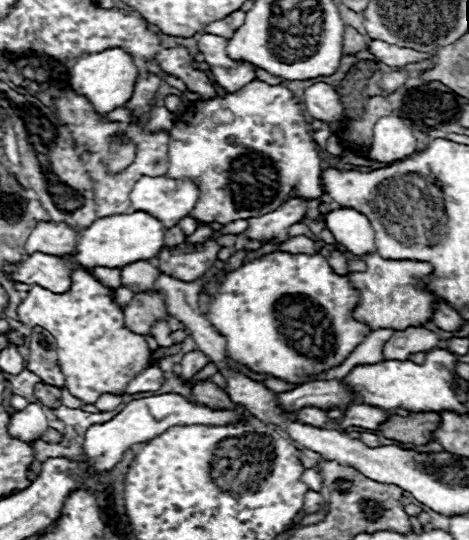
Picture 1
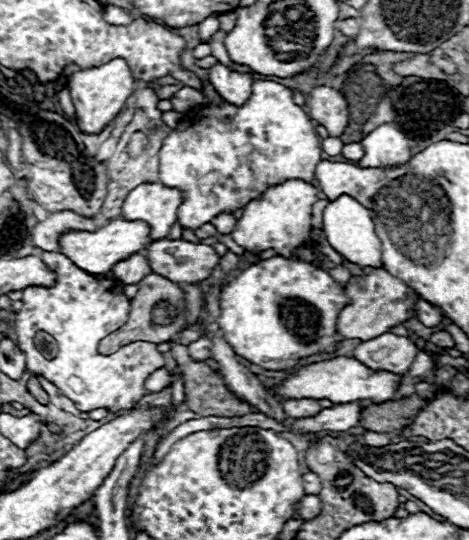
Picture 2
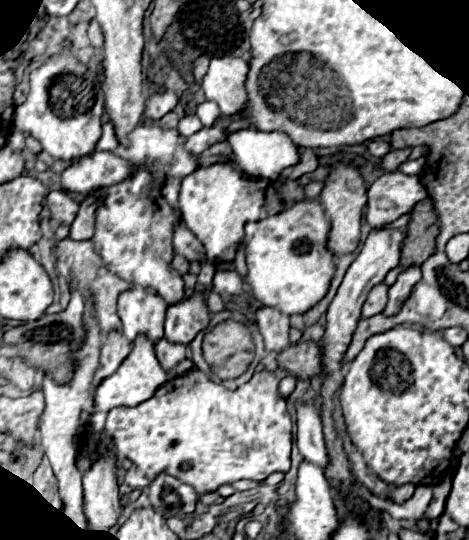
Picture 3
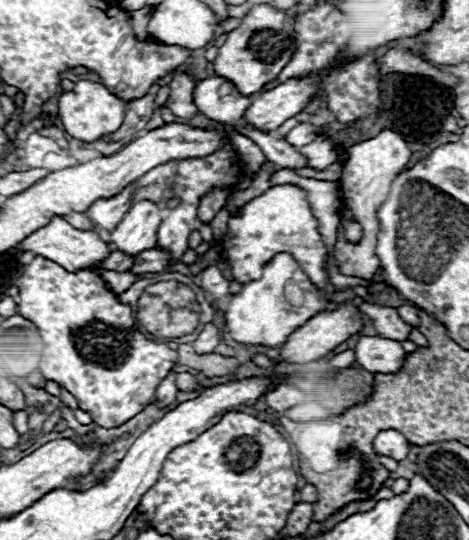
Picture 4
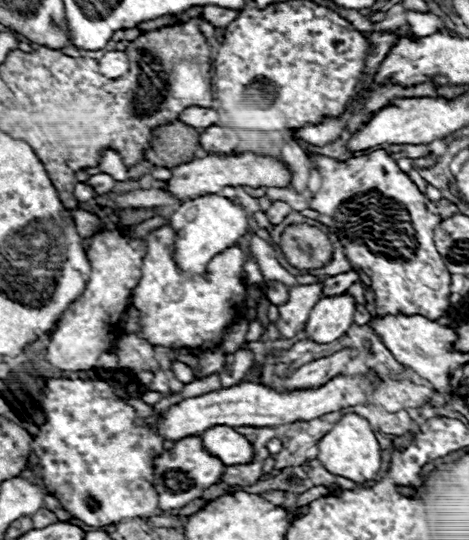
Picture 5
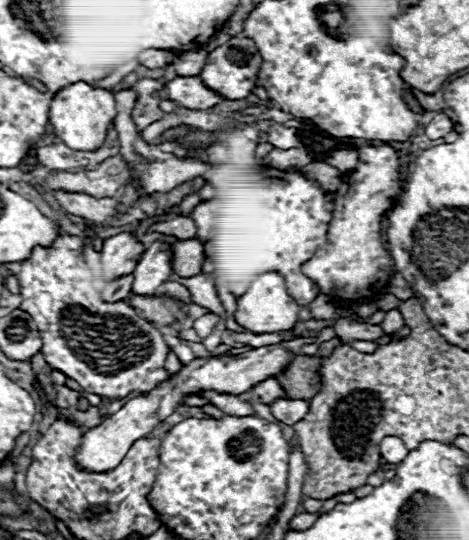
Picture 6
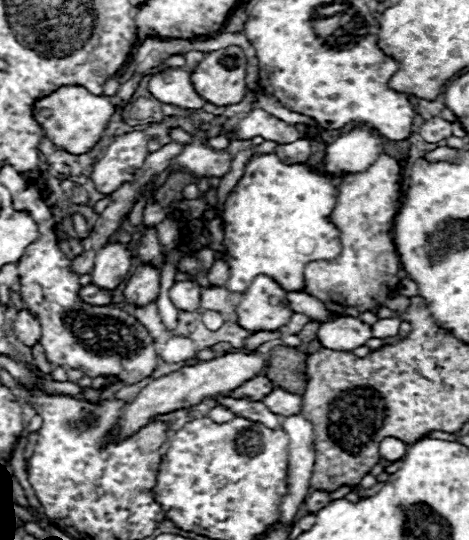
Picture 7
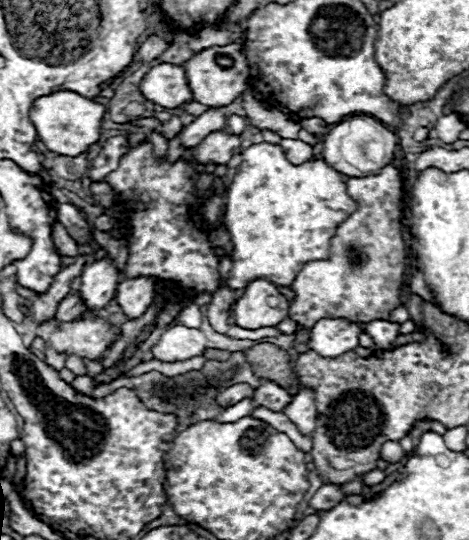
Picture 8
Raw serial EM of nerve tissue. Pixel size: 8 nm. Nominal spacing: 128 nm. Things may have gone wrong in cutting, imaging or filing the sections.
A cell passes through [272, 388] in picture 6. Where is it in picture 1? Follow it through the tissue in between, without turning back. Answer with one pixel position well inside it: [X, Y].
[317, 418]

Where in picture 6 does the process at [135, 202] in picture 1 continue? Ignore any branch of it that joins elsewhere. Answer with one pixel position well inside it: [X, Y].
[120, 254]

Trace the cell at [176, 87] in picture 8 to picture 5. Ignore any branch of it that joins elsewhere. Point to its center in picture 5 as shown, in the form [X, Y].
[231, 448]

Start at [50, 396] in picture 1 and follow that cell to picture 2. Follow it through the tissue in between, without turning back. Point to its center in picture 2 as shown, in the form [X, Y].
[35, 387]

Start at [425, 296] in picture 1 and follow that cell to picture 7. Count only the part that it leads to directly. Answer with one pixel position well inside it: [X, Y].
[187, 388]

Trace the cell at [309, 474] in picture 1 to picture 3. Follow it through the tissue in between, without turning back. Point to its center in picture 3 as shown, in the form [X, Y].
[456, 337]

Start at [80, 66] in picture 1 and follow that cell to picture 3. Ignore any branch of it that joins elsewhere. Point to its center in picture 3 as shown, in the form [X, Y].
[20, 288]

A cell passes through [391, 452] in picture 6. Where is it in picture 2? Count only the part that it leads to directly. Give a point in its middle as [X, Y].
[373, 439]

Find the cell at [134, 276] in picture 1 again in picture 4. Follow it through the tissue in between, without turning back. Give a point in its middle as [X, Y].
[116, 262]

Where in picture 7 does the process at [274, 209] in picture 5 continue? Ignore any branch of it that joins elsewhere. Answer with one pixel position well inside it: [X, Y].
[214, 320]

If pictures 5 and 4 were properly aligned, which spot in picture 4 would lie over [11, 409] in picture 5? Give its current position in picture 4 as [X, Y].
[427, 90]

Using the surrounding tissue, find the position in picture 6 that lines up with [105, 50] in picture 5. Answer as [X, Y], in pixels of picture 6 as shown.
[404, 461]

